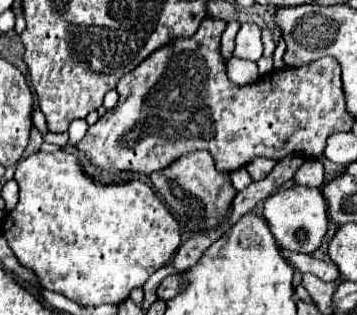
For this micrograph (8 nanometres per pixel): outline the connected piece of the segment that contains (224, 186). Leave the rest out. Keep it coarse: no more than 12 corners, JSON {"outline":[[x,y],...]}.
{"outline":[[194,151],[150,181],[190,231],[222,223],[236,197]]}

